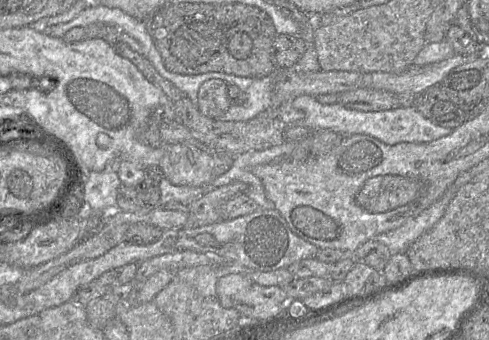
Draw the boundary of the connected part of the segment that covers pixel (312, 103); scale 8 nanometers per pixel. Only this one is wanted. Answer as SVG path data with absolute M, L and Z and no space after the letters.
M302 95L292 101L292 106L302 112L304 124L311 132L330 129L343 135L365 134L388 145L402 142L429 143L449 135L454 130L428 120L413 105L384 111L359 111L338 103L322 104L315 96Z

